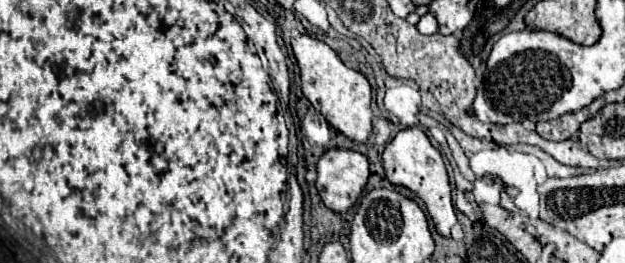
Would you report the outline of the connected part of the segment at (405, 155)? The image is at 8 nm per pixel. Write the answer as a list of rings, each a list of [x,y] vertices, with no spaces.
[[[409,127],[409,129],[399,131],[395,135],[395,139],[389,141],[383,151],[383,167],[385,167],[385,177],[393,185],[403,185],[423,199],[423,203],[427,205],[427,211],[435,223],[435,229],[441,235],[449,237],[451,227],[457,223],[457,215],[455,215],[455,209],[451,203],[451,185],[449,185],[443,157],[431,145],[429,137],[419,127]]]

